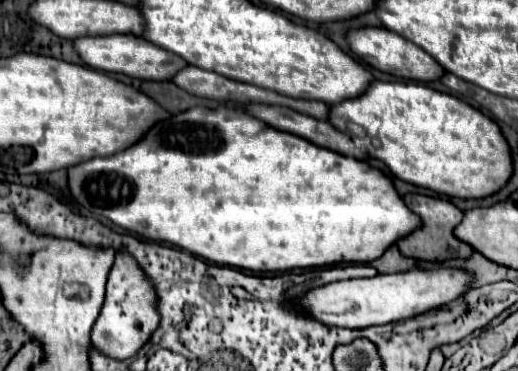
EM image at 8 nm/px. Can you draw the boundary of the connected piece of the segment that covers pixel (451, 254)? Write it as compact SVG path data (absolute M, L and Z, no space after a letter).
M407 194L403 200L409 206L409 210L413 210L423 220L423 228L411 232L407 238L403 238L403 240L397 242L397 246L399 246L399 250L401 250L403 256L415 258L415 260L445 262L445 260L451 260L451 258L463 258L463 260L467 260L475 252L469 244L465 244L465 242L461 242L461 240L455 238L453 228L463 220L463 212L457 206L453 206L449 200L421 196L421 194Z

